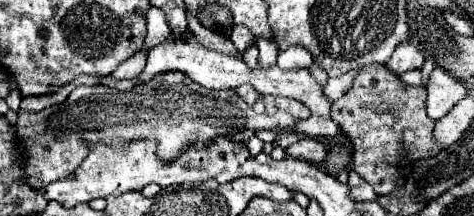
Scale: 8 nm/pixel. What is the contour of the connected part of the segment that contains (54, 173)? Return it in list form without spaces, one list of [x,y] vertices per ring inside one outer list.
[[[167,71],[135,85],[129,93],[119,93],[105,85],[81,85],[59,105],[51,105],[39,113],[19,111],[17,135],[21,161],[27,165],[25,181],[29,187],[41,189],[51,181],[71,175],[83,163],[89,149],[103,139],[155,139],[159,157],[173,161],[191,145],[193,133],[199,133],[197,145],[207,145],[213,137],[233,135],[245,127],[253,131],[283,127],[291,131],[295,123],[297,121],[283,111],[277,111],[273,117],[255,113],[235,91],[209,91],[193,83],[185,73]]]

